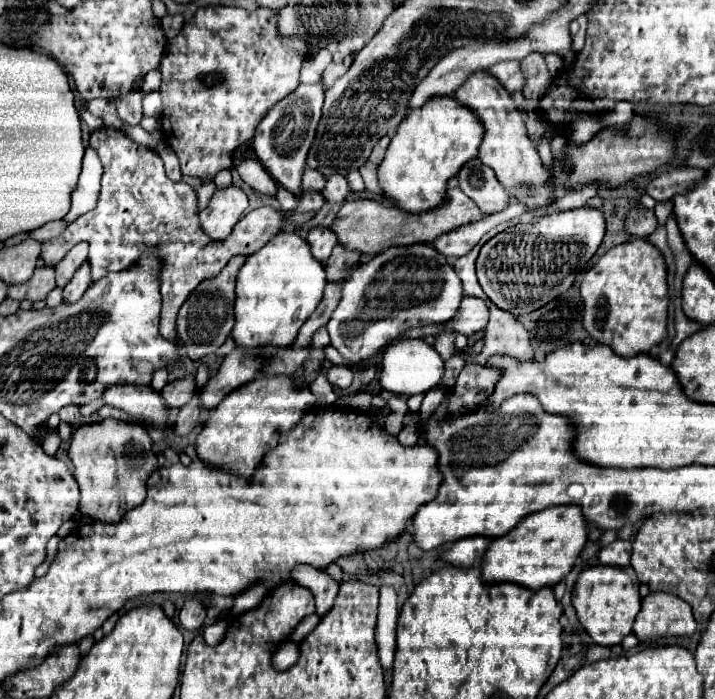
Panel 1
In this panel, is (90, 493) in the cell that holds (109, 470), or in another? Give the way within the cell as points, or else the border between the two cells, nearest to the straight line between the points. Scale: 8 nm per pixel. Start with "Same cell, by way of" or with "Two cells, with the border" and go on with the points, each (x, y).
Same cell, by way of (103, 484)

